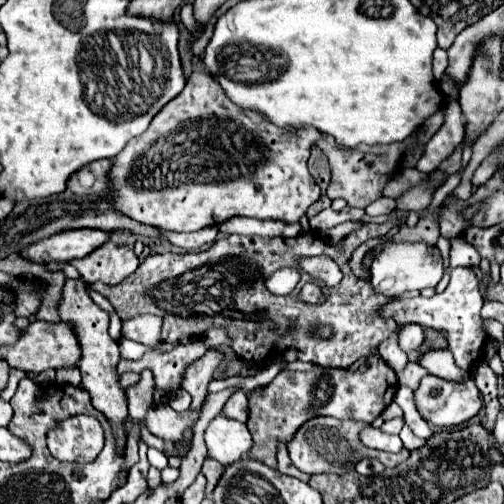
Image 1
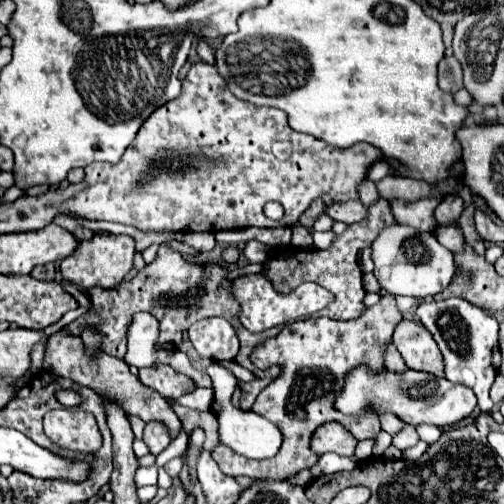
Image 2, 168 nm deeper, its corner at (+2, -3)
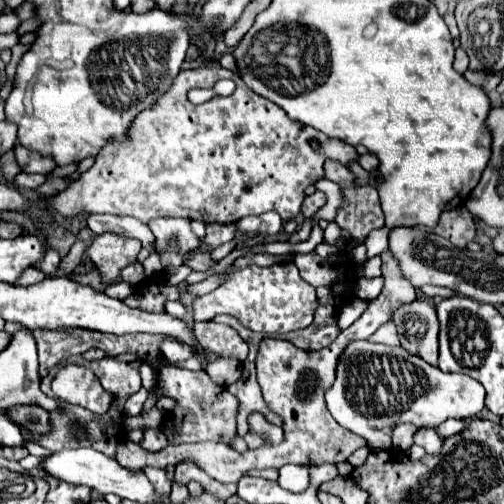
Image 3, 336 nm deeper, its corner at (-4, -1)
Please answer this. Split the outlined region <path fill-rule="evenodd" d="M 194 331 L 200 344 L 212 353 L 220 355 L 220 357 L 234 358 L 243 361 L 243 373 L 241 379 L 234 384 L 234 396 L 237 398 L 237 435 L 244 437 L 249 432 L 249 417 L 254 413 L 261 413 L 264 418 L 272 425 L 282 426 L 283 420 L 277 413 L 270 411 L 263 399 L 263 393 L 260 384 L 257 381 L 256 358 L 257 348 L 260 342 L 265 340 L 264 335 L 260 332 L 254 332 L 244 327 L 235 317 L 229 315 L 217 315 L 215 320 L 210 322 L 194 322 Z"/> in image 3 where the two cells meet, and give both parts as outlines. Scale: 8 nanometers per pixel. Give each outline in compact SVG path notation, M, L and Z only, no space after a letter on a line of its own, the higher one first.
M217 315L215 321L232 327L247 341L249 346L248 358L243 361L242 377L233 387L234 396L238 402L237 435L243 438L248 434L248 420L254 413L263 414L264 418L267 418L267 421L271 422L272 425L282 426L283 420L280 416L277 416L277 413L270 411L263 399L263 393L257 381L257 348L259 348L260 342L265 340L264 335L247 329L238 319L229 315Z
M194 322L194 331L200 344L220 357L234 358L244 361L249 355L247 341L226 324L210 322Z

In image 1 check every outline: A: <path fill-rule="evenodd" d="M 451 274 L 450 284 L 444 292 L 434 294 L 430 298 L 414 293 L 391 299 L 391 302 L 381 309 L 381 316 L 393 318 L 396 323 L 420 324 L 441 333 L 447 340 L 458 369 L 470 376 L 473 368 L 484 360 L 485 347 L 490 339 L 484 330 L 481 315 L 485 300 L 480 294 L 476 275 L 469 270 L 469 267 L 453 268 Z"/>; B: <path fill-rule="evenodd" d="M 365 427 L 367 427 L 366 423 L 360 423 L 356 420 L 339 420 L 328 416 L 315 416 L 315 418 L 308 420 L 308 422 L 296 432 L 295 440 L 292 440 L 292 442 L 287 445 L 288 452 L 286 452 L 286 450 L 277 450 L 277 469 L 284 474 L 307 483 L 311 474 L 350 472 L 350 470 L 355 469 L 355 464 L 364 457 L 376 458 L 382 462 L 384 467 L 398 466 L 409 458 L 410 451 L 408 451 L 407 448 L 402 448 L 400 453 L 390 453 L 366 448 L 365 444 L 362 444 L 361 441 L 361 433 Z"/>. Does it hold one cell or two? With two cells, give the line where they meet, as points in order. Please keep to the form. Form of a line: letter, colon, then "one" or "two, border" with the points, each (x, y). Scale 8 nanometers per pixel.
A: one
B: two, border (288, 452), (289, 459), (309, 475)

